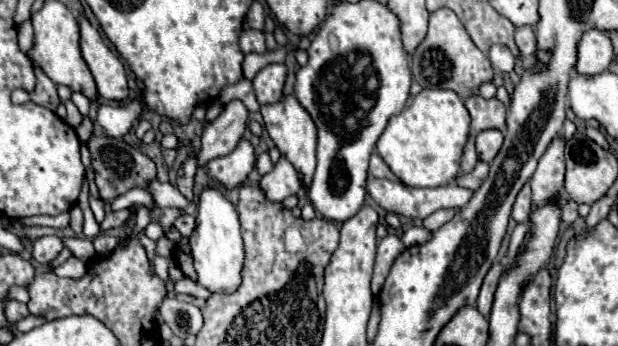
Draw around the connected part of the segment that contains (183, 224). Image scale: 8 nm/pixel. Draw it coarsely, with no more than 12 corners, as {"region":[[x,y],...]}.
{"region":[[180,215],[174,221],[184,237],[192,235],[196,227],[194,215]]}

